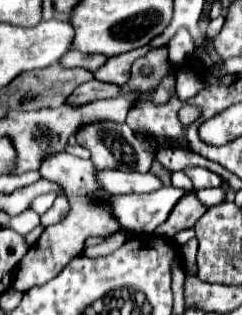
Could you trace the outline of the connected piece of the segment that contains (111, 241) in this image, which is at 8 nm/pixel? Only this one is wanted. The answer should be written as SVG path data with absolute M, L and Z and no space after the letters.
M112 234L112 236L108 236L100 246L94 246L94 248L86 248L84 250L84 256L88 256L88 258L96 258L96 256L106 256L106 254L110 254L112 250L116 250L116 248L120 248L124 242L128 240L128 236L124 236L124 234Z

